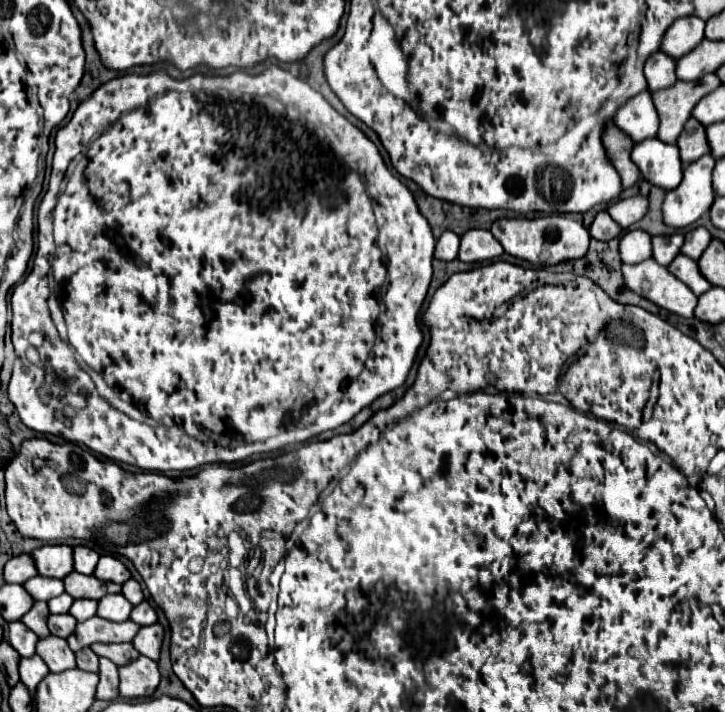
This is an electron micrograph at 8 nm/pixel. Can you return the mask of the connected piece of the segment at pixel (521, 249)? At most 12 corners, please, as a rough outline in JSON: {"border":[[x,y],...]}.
{"border":[[564,215],[496,219],[508,255],[536,267],[580,259],[588,229]]}

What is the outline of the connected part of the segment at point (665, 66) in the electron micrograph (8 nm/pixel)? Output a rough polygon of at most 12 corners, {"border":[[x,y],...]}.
{"border":[[656,51],[644,63],[648,91],[676,83],[676,61]]}

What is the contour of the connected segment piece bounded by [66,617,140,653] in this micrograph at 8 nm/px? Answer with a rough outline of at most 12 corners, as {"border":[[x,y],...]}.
{"border":[[100,617],[78,623],[66,641],[76,653],[92,643],[132,641],[134,621]]}

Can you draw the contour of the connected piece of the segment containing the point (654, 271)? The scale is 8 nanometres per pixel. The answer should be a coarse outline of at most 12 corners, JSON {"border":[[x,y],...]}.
{"border":[[654,259],[622,265],[628,291],[686,319],[698,297]]}

